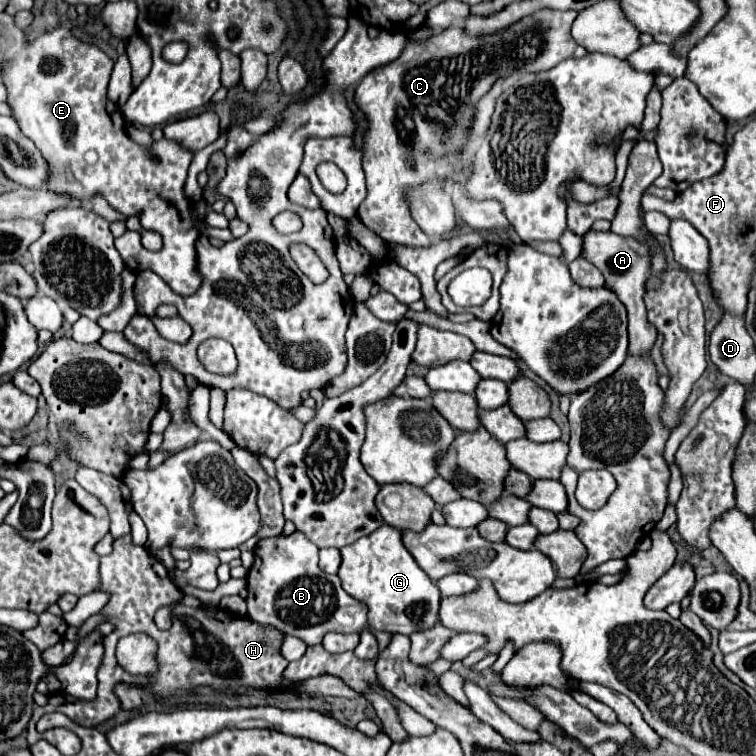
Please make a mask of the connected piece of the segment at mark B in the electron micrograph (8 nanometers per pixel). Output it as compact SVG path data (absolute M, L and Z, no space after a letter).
M294 530L290 536L278 534L272 538L264 538L258 542L254 550L254 564L248 572L248 616L262 624L272 624L284 634L292 634L300 640L304 640L308 646L320 644L326 632L362 632L366 628L366 612L368 606L354 600L350 594L344 592L340 578L330 576L318 568L318 546L310 542L302 532Z

